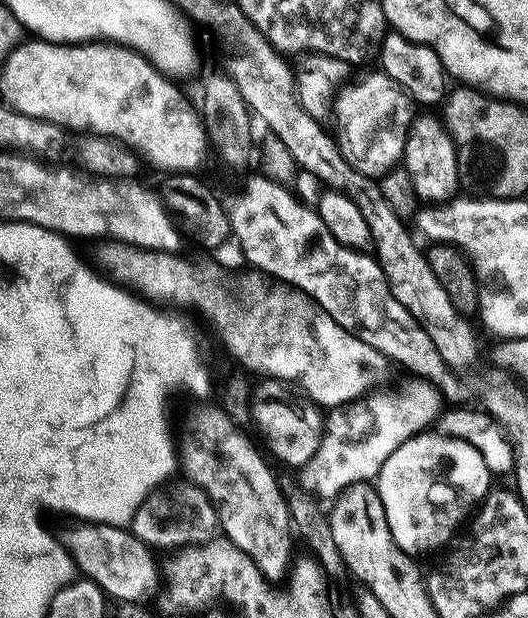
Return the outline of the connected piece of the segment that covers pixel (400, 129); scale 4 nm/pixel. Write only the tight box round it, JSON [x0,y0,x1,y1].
[333,70,413,178]

